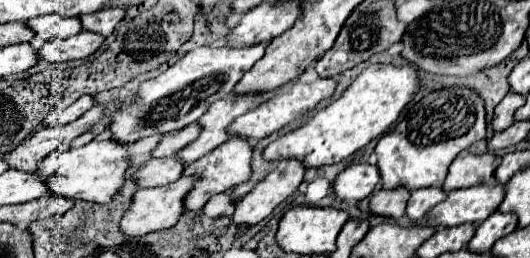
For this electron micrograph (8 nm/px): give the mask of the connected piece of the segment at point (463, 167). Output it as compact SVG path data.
M485 152L485 154L467 154L457 158L449 166L449 174L443 182L443 190L459 190L465 186L489 182L495 178L495 154Z

